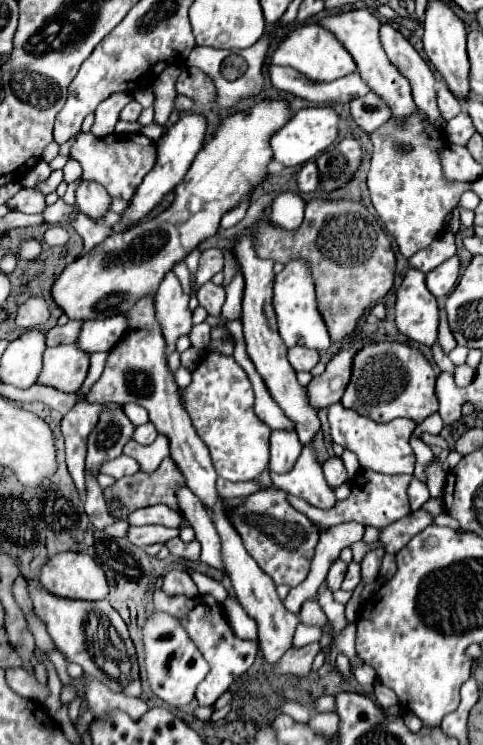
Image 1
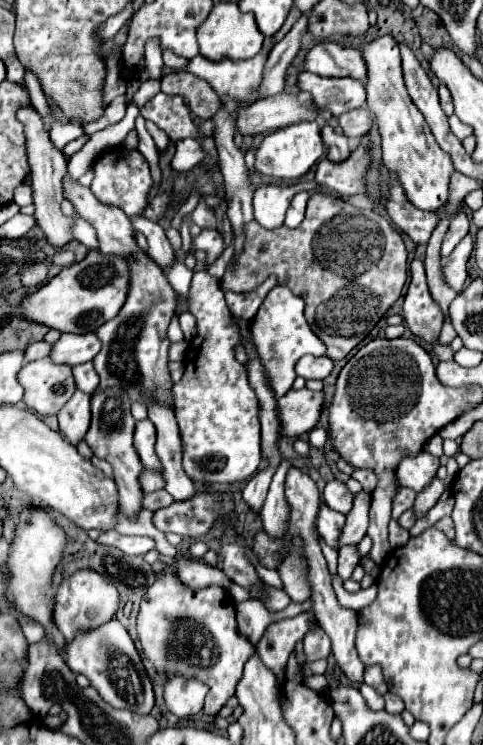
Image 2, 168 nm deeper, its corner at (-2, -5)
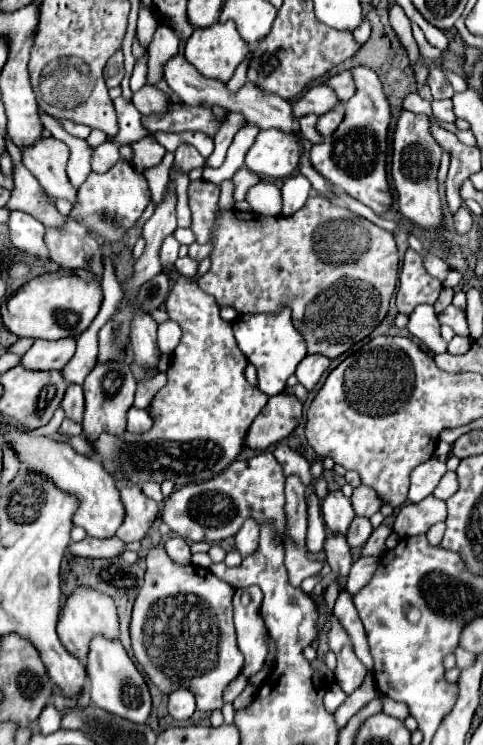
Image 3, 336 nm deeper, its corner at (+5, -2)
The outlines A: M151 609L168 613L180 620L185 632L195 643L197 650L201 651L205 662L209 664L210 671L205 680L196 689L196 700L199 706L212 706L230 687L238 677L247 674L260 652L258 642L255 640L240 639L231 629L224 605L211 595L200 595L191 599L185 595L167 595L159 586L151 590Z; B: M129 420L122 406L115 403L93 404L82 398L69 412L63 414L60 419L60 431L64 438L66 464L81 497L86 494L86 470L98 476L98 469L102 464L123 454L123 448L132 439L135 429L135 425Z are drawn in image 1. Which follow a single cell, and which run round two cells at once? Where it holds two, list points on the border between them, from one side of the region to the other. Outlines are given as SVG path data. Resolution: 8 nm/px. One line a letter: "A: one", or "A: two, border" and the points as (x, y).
A: one
B: two, border (120, 406), (114, 408), (106, 406), (100, 412), (96, 424), (86, 438), (86, 469)

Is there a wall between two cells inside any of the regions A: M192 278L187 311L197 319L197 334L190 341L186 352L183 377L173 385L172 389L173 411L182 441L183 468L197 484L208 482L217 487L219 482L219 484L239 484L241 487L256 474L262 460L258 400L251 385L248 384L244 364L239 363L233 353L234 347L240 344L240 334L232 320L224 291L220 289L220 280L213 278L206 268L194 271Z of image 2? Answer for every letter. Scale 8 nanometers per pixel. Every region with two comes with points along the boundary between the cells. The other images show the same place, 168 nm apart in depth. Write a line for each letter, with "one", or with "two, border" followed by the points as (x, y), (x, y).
A: one

